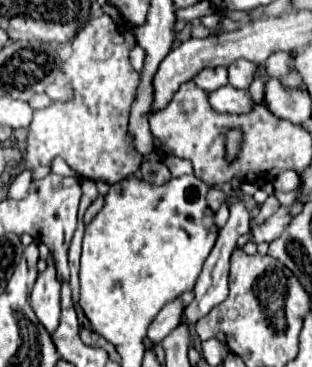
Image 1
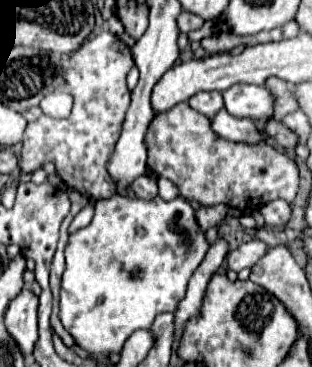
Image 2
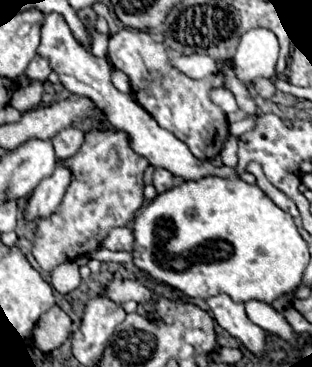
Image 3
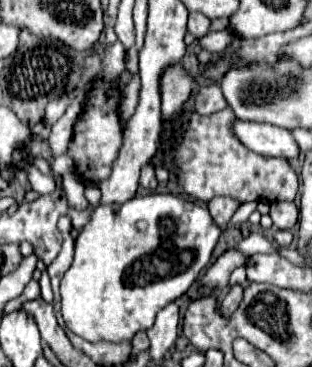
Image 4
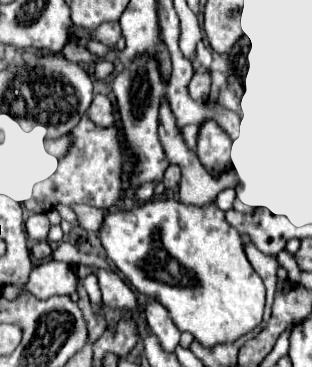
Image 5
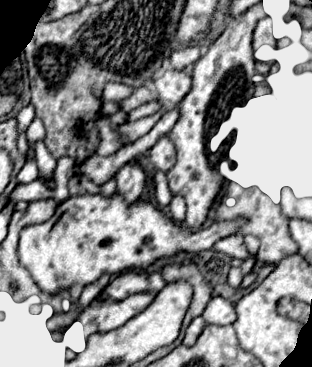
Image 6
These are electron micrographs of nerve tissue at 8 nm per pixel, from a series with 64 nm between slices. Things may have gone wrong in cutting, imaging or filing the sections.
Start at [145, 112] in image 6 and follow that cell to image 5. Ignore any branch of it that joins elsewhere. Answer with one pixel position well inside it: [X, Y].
[215, 151]

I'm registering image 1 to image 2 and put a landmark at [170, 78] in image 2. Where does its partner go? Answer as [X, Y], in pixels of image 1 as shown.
[175, 57]

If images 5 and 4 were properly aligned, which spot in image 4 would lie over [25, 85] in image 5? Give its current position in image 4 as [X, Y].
[288, 72]

